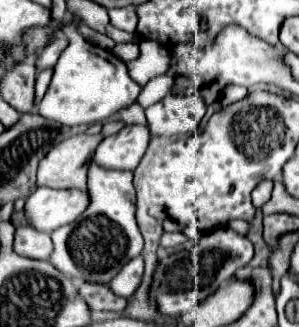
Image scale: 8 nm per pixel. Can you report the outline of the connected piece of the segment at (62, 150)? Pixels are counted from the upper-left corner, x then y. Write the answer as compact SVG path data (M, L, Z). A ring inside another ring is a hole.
M103 134L73 136L49 150L39 162L37 186L47 188L75 188L87 192L89 158L103 140Z

